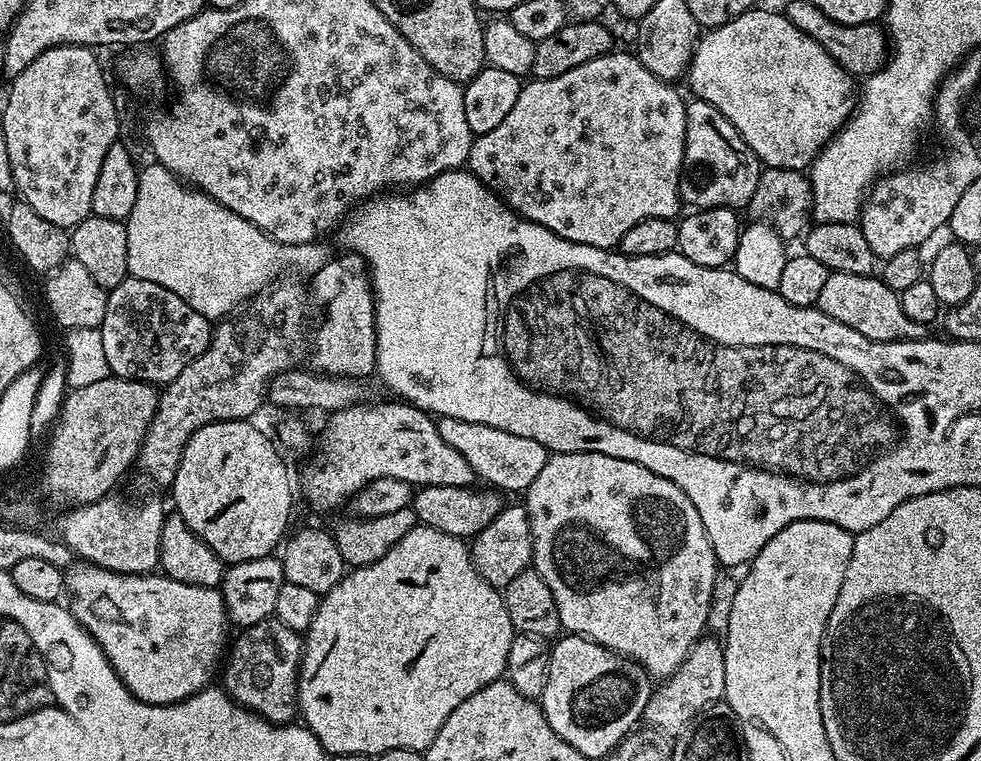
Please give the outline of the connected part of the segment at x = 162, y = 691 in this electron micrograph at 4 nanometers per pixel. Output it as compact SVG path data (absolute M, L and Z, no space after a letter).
M87 562L73 563L67 569L64 586L72 616L96 639L110 666L134 698L147 704L177 704L213 683L212 675L215 672L217 675L221 667L230 629L228 611L219 588L178 582L163 574L139 576L111 572Z

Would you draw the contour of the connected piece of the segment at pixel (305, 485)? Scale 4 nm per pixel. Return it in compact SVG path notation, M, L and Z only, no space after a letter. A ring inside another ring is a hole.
M407 402L355 404L331 413L320 432L320 445L298 476L298 488L316 508L336 508L374 478L398 478L413 486L458 486L477 483L475 470L440 437L437 421Z

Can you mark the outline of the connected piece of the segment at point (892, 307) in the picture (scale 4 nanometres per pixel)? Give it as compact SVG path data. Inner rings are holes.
M829 272L826 286L822 289L822 294L818 294L815 307L834 322L842 322L842 326L850 326L850 330L858 330L858 334L872 341L923 340L926 336L925 325L906 318L900 294L890 286L886 286L883 279L876 274L863 276Z

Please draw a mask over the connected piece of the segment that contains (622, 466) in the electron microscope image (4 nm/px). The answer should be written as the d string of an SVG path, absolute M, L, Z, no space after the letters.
M558 452L549 455L546 466L534 482L530 482L528 491L523 493L522 506L532 521L532 563L531 567L550 586L554 594L554 602L558 606L558 618L561 629L574 636L584 636L593 640L603 648L609 648L620 656L635 660L642 664L648 675L653 678L673 676L688 657L688 651L696 645L696 641L705 635L708 618L713 615L710 608L711 592L718 579L718 561L712 543L708 540L706 530L702 526L702 518L698 518L698 510L694 510L694 502L674 482L646 470L638 462L630 462L622 458L614 458L610 454L597 452Z

